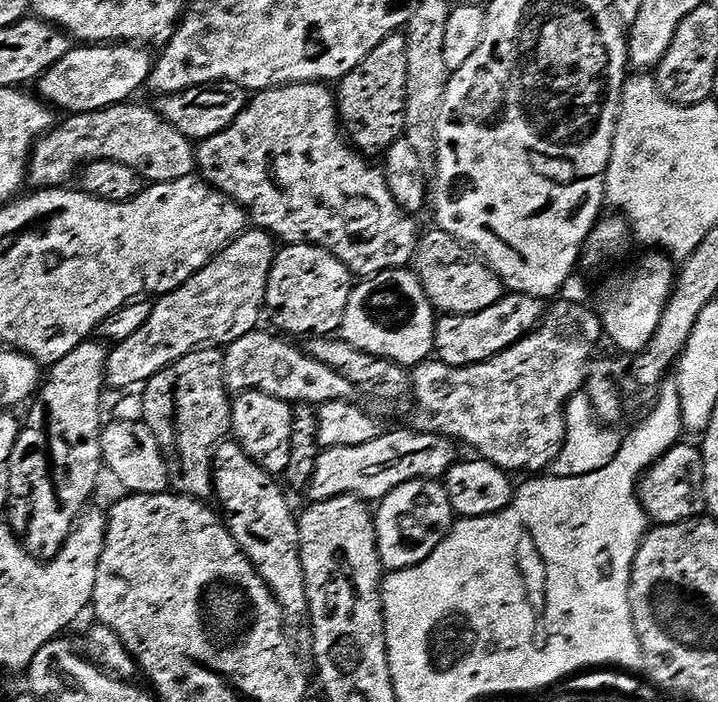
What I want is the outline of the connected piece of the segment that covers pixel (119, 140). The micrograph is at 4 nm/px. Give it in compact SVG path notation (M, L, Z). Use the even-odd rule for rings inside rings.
M136 103L115 104L97 112L78 112L69 115L65 124L57 123L36 141L28 162L27 183L36 190L67 185L71 181L68 179L72 175L73 179L81 166L92 164L95 160L113 160L130 166L137 176L152 184L188 180L196 172L193 141L178 134L174 126L160 117L155 107L143 108Z

